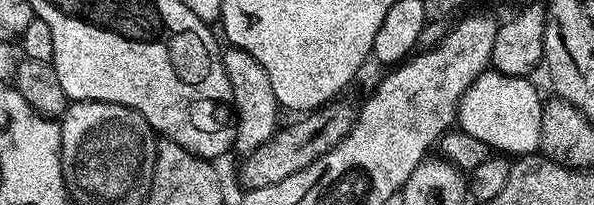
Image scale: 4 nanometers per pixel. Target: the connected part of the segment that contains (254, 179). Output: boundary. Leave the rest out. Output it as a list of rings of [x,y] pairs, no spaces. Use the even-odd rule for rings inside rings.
[[[344,100],[332,101],[325,107],[319,107],[317,111],[297,118],[300,120],[276,131],[269,142],[251,150],[250,157],[242,167],[243,188],[253,189],[276,185],[276,181],[284,181],[284,177],[292,177],[292,174],[307,168],[324,153],[330,152],[344,137],[349,135],[357,123],[357,106],[354,107],[350,102]]]

